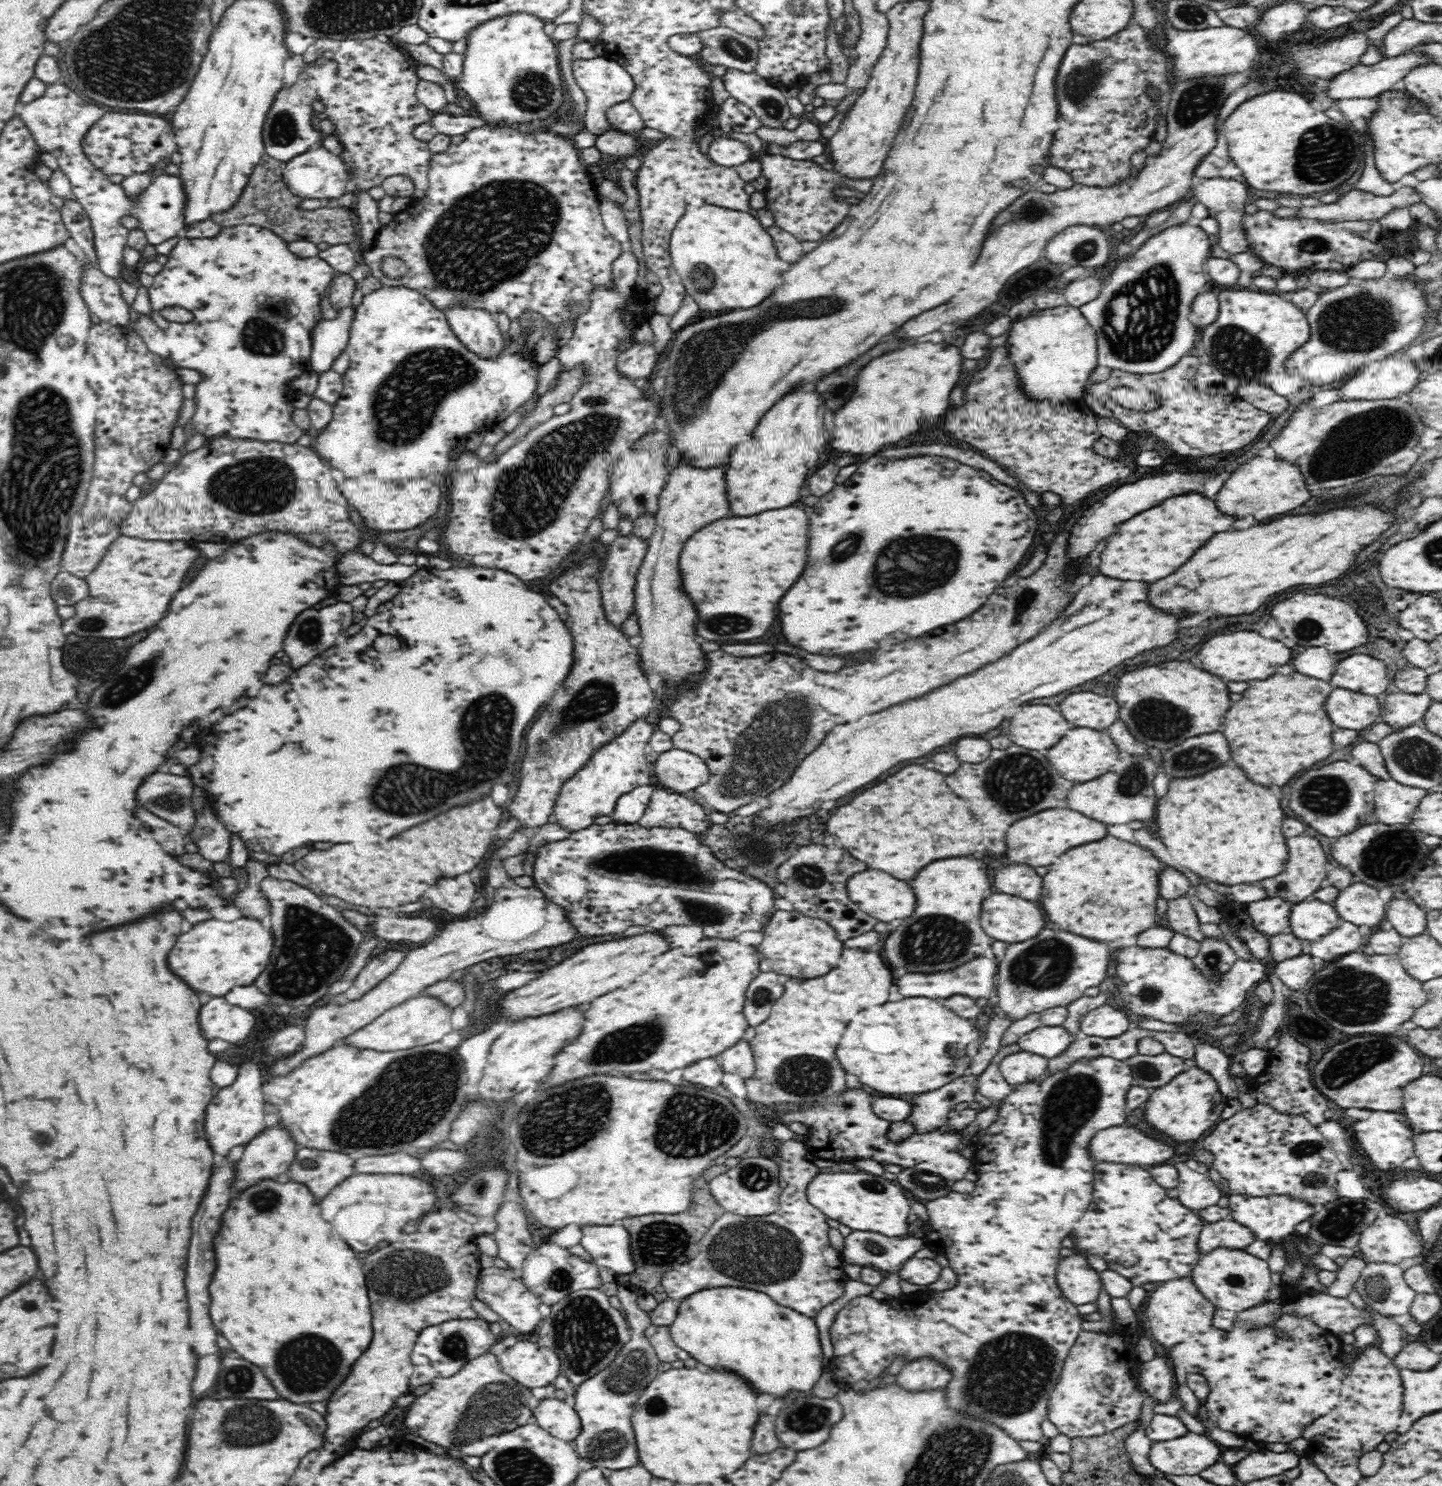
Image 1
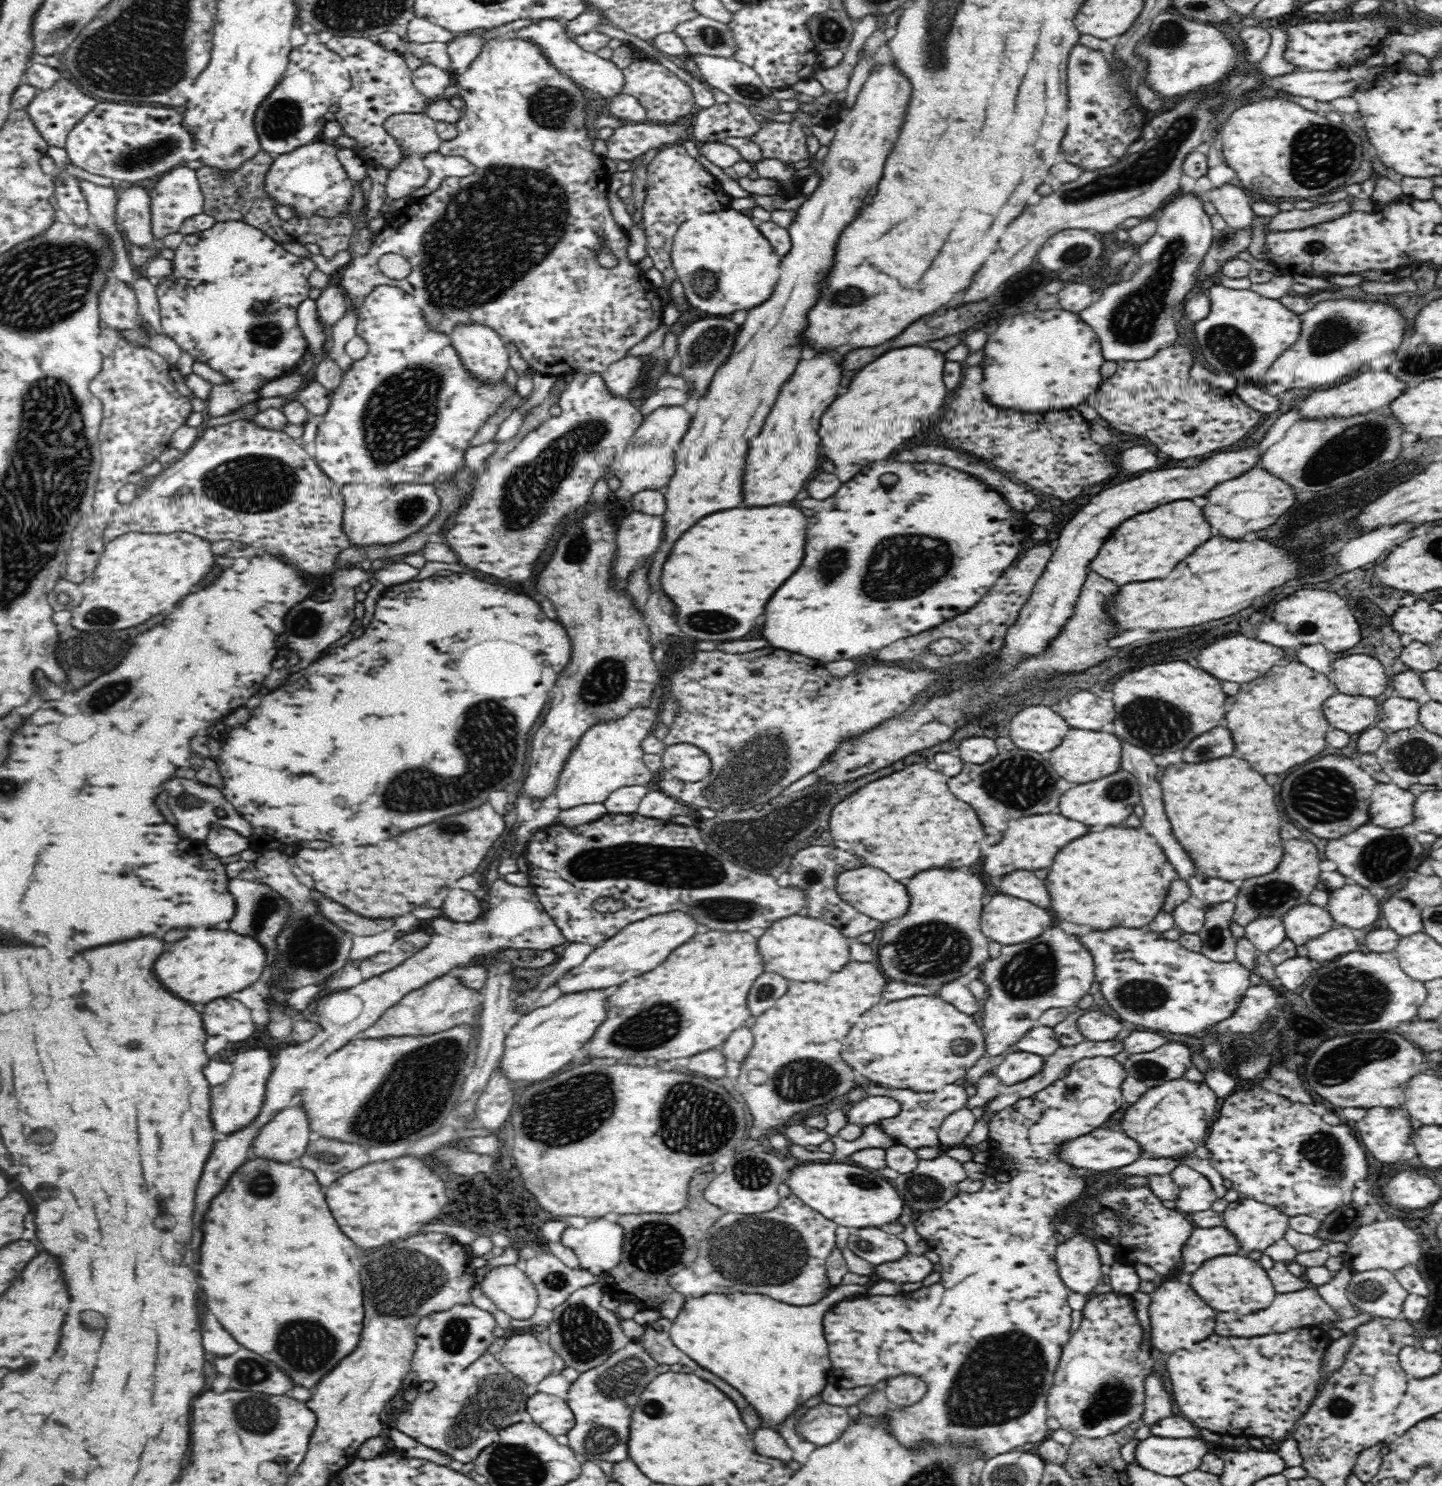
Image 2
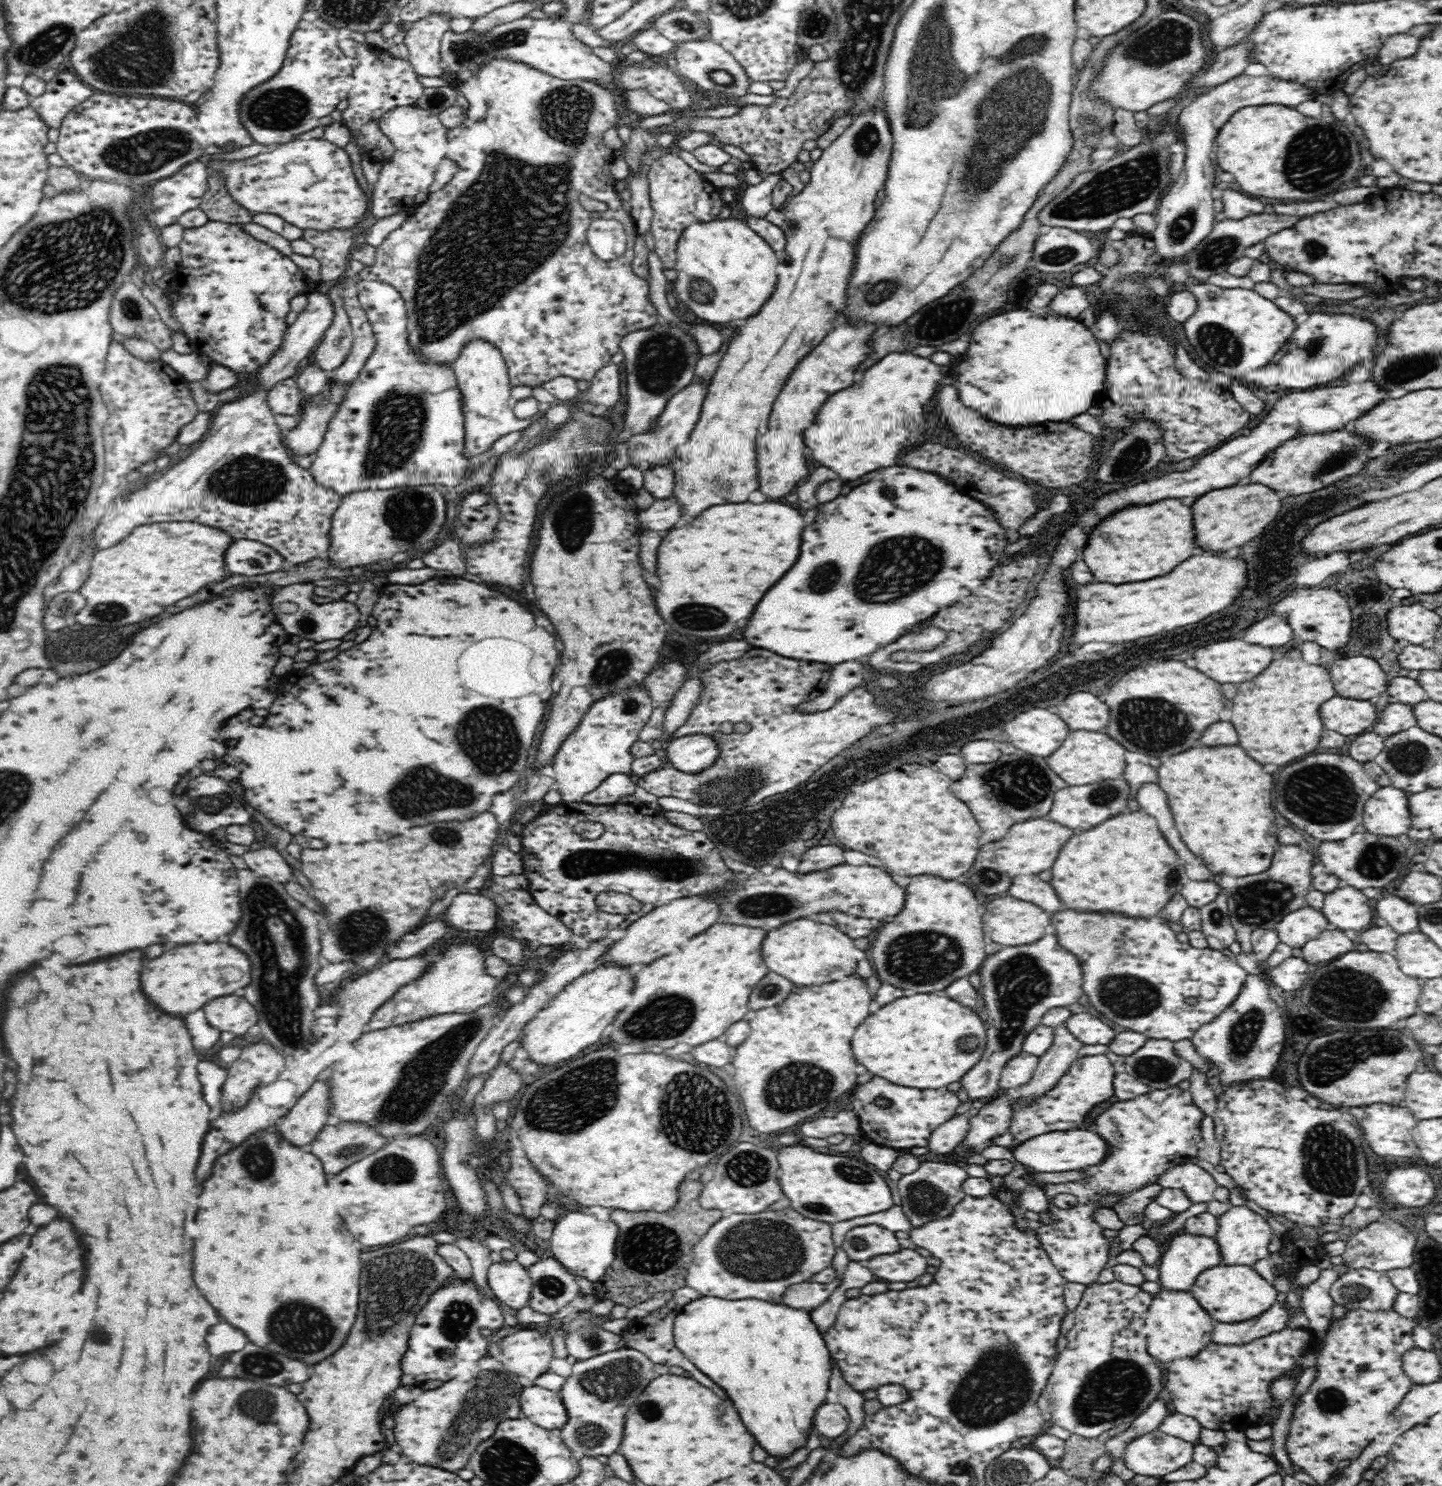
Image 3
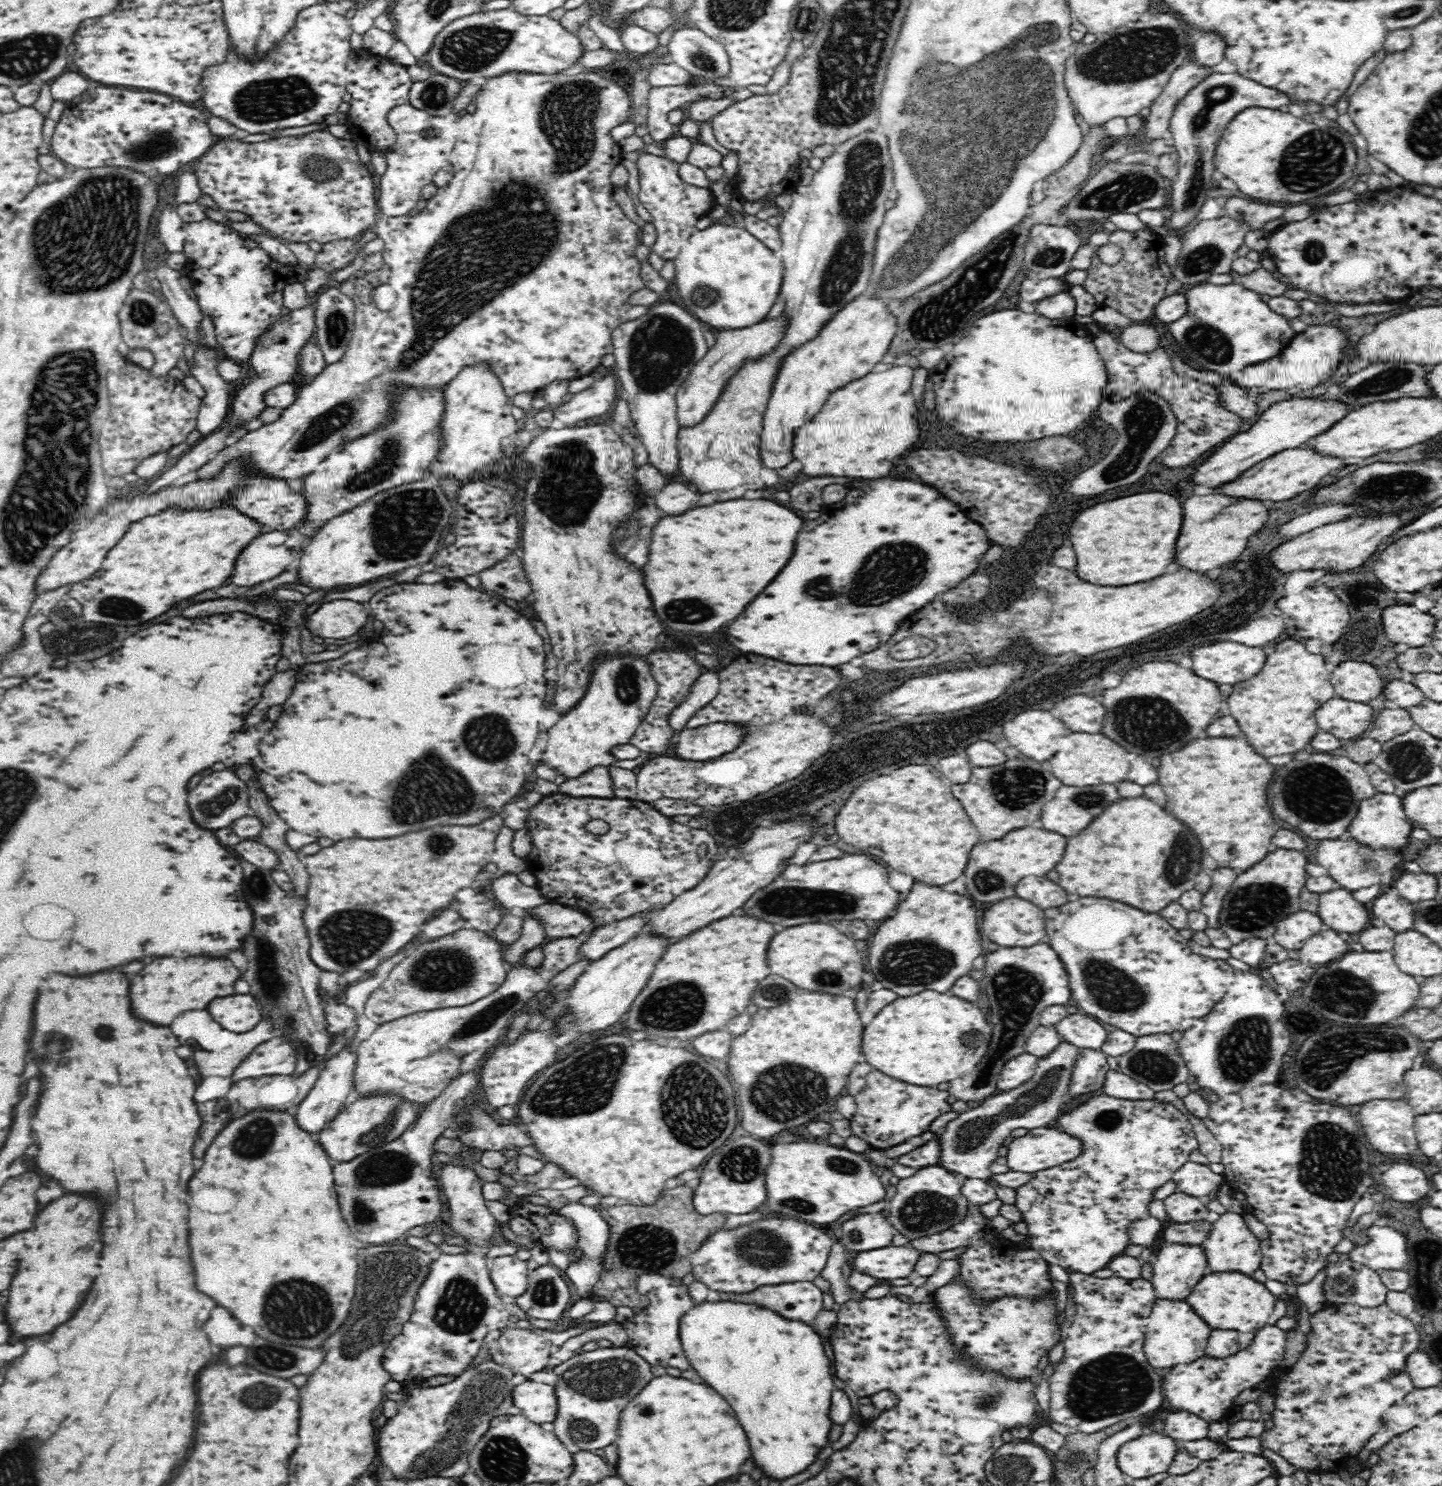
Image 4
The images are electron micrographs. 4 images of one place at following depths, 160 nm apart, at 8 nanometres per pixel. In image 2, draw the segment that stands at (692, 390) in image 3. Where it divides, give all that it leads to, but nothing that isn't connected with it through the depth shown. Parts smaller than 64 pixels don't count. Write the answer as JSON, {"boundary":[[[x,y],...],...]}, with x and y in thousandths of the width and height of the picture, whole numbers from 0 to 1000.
{"boundary":[[[460,273],[452,277],[445,285],[440,290],[440,292],[436,296],[434,301],[430,305],[426,306],[424,312],[424,319],[430,322],[430,327],[425,332],[429,336],[437,336],[442,331],[445,331],[448,328],[461,328],[465,324],[465,320],[468,316],[468,303],[473,297],[481,280],[474,275],[473,273]]]}

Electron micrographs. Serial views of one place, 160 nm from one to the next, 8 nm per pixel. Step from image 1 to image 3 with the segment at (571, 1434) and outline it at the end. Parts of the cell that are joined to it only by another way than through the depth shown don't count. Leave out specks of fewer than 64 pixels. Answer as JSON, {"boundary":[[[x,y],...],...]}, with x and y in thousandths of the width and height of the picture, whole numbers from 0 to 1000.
{"boundary":[[[372,932],[362,934],[361,949],[363,953],[366,954],[370,958],[380,962],[389,962],[394,956],[388,937]]]}

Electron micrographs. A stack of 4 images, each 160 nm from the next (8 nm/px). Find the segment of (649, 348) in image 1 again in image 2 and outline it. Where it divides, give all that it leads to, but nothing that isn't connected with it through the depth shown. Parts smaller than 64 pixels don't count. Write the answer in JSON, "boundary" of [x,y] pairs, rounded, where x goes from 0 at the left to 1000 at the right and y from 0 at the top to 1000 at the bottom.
{"boundary":[[[436,239],[423,244],[423,246],[417,250],[416,253],[419,255],[420,261],[425,266],[435,267],[445,252],[445,246],[444,240]]]}

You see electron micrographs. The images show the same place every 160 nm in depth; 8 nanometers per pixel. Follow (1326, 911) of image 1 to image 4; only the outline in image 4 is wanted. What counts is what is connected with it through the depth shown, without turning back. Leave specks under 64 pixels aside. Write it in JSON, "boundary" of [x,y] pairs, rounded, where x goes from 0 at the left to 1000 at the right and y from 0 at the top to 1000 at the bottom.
{"boundary":[[[903,612],[895,615],[886,622],[881,633],[895,639],[903,638],[908,631],[921,626],[913,615]]]}

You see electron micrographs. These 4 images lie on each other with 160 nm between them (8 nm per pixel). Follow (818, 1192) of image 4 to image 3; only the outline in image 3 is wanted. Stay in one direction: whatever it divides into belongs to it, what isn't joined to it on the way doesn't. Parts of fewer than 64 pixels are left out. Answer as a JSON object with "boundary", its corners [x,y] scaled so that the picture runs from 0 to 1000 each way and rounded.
{"boundary":[[[554,770],[541,773],[539,779],[540,797],[548,808],[548,814],[558,820],[577,824],[616,814],[619,810],[611,789],[591,776],[574,775]]]}

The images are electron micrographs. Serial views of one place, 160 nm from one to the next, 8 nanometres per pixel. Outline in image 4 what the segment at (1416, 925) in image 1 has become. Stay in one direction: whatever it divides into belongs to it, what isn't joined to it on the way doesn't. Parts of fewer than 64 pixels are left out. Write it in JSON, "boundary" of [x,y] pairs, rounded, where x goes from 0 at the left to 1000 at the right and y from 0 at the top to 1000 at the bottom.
{"boundary":[[[958,602],[951,607],[951,612],[956,618],[958,618],[967,627],[975,627],[979,626],[981,623],[981,611],[979,607],[965,603],[965,602]]]}

